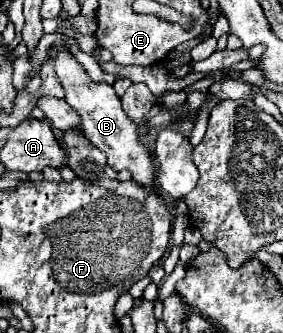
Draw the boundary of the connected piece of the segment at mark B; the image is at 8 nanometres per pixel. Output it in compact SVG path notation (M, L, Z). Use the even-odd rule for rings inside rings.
M56 40L48 54L54 60L58 80L62 84L62 88L64 88L64 100L82 116L82 130L84 130L86 138L106 154L108 164L114 170L118 170L118 172L120 170L130 170L132 180L136 180L142 186L150 186L154 182L152 156L138 142L138 128L124 114L124 110L120 106L120 98L116 96L114 88L110 84L106 84L106 82L94 82L86 74L84 66L74 58L74 54L70 52L70 46L64 40Z

